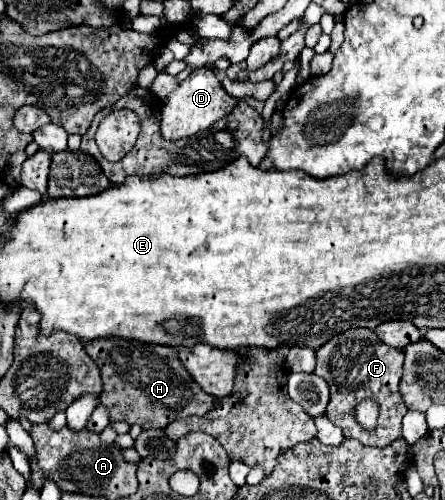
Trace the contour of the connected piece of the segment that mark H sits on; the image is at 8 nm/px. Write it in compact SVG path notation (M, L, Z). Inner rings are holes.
M100 337L98 341L86 341L84 349L100 367L104 381L100 401L110 411L110 421L126 421L130 425L140 423L144 429L164 429L176 419L202 415L210 411L210 405L216 405L216 401L204 393L184 369L176 347L150 345L122 337Z

